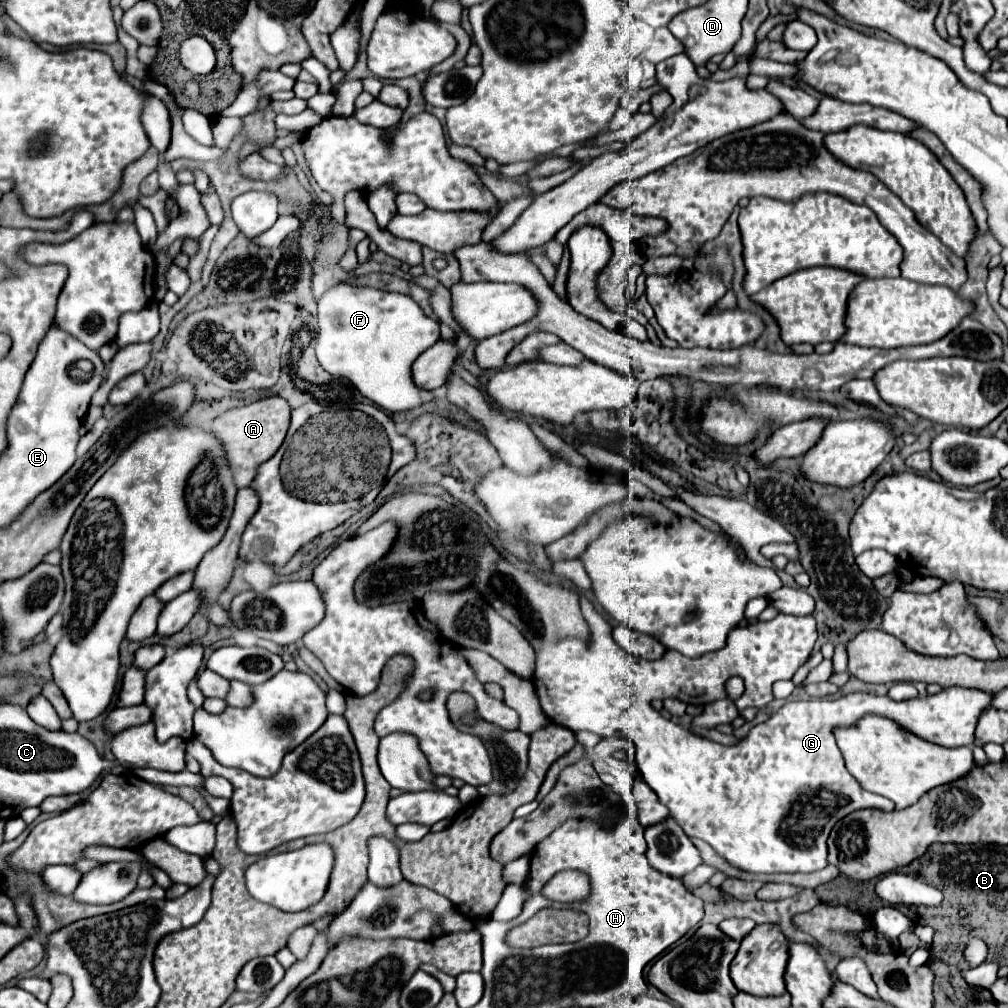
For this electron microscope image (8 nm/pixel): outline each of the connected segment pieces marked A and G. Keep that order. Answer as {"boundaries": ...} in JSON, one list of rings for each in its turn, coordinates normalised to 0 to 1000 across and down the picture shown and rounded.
{"boundaries":[[[[277,393],[261,395],[239,405],[231,405],[209,419],[209,429],[221,438],[225,456],[233,472],[233,480],[237,484],[247,482],[255,470],[255,464],[277,446],[287,427],[287,419],[289,419],[289,403],[285,401],[285,397]]],[[[576,591],[576,607],[586,625],[584,639],[563,633],[547,637],[533,647],[533,663],[529,669],[529,677],[539,706],[547,716],[561,720],[568,726],[582,724],[594,728],[596,732],[606,732],[608,728],[626,732],[626,736],[632,742],[632,760],[636,764],[638,774],[654,790],[654,796],[664,802],[666,810],[674,815],[674,819],[688,831],[695,831],[701,837],[705,837],[711,847],[715,847],[727,859],[739,865],[765,867],[814,863],[820,859],[820,829],[830,813],[838,812],[840,808],[852,802],[872,802],[880,806],[888,802],[884,794],[856,784],[852,776],[840,766],[836,750],[828,738],[826,720],[848,718],[858,708],[872,708],[888,714],[896,722],[926,738],[939,742],[963,740],[967,734],[969,714],[973,706],[977,706],[985,696],[985,688],[981,687],[951,681],[938,683],[928,690],[910,690],[896,696],[888,696],[882,690],[866,690],[858,687],[846,687],[827,694],[783,696],[775,704],[771,704],[767,712],[763,712],[757,718],[751,718],[735,738],[717,740],[707,734],[688,730],[680,722],[668,722],[668,716],[658,712],[656,706],[652,706],[645,696],[658,693],[658,690],[659,693],[668,692],[675,687],[678,696],[700,699],[721,692],[719,677],[725,671],[735,671],[739,677],[739,685],[729,694],[729,700],[735,704],[757,702],[767,692],[767,677],[783,675],[791,667],[791,663],[803,655],[807,639],[811,635],[807,611],[773,609],[765,617],[745,617],[739,623],[729,623],[723,629],[719,643],[695,653],[682,653],[670,645],[662,645],[654,655],[638,655],[618,647],[618,643],[610,639],[606,631],[606,621],[580,591]]]]}

